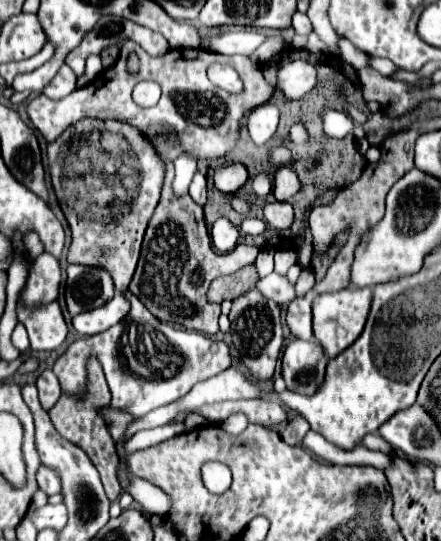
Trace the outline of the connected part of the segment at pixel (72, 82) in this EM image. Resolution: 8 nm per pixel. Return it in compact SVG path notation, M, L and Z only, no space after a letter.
M64 64L60 68L60 72L54 76L54 80L46 86L44 94L54 98L54 100L58 100L58 98L68 96L74 88L76 88L76 74L72 74L72 68Z

